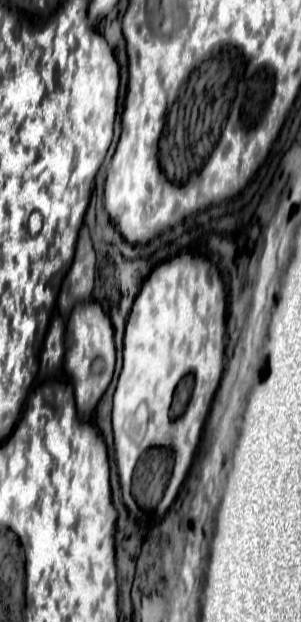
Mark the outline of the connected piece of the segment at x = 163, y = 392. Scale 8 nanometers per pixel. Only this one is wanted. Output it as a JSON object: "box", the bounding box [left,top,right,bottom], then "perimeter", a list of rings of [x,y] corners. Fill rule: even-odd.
{"box":[112,254,226,518],"perimeter":[[[180,254],[158,266],[148,280],[140,288],[140,296],[136,296],[128,324],[126,324],[126,336],[124,336],[124,366],[120,372],[118,388],[114,392],[114,408],[112,408],[112,426],[114,426],[114,456],[118,464],[120,474],[120,486],[122,486],[122,498],[126,508],[136,516],[144,518],[144,512],[138,508],[138,504],[132,498],[132,474],[142,458],[150,448],[172,448],[174,454],[182,456],[182,482],[190,470],[194,450],[200,442],[202,426],[208,416],[212,398],[216,394],[216,388],[222,378],[224,370],[224,334],[226,334],[226,291],[225,284],[220,280],[220,274],[216,266],[212,266],[206,258],[196,258],[192,254]],[[184,376],[194,376],[194,390],[192,398],[188,402],[186,414],[182,418],[182,424],[170,422],[168,410],[172,404],[174,390],[178,382]]]}

